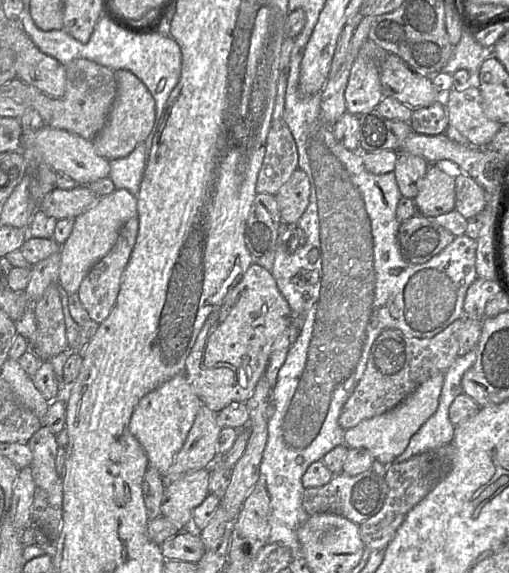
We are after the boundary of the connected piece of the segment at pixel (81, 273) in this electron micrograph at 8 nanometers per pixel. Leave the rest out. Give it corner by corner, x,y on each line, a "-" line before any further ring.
115,189
111,194
100,197
91,208
74,219
72,232
59,252
59,284
69,295
78,292
90,269
108,254
122,226
134,216
137,216
136,197
126,189

